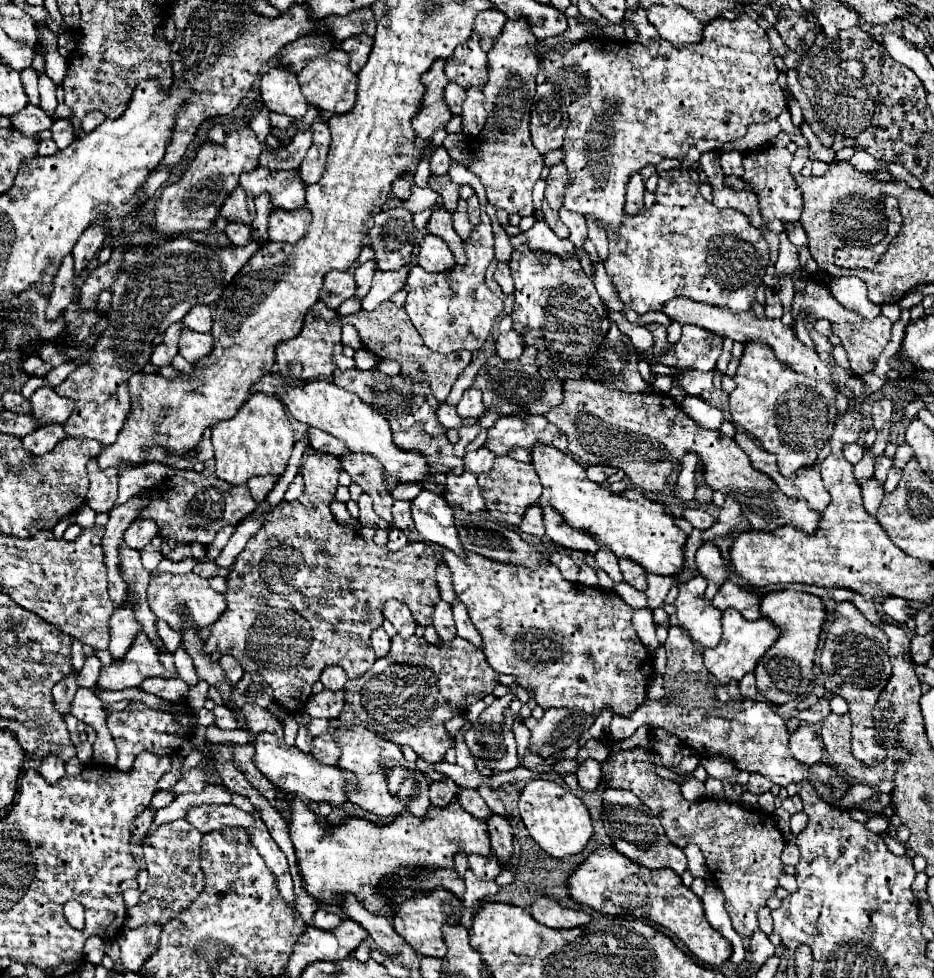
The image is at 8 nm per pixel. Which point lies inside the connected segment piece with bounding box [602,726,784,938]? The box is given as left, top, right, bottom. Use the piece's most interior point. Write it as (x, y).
(743, 846)

